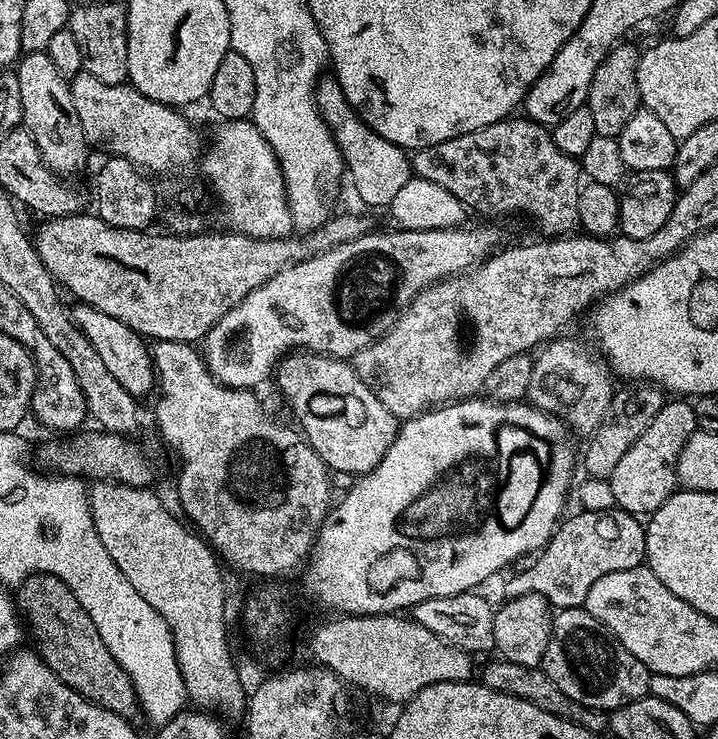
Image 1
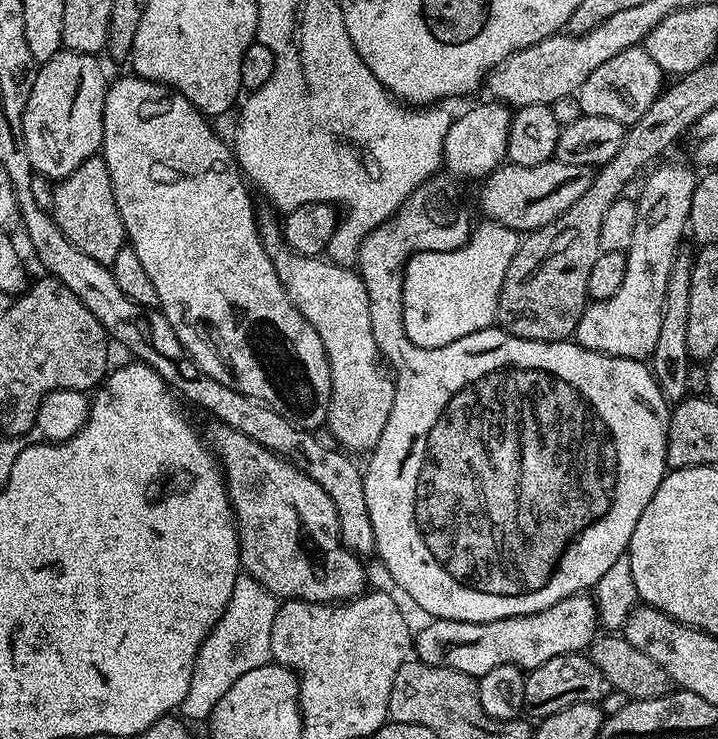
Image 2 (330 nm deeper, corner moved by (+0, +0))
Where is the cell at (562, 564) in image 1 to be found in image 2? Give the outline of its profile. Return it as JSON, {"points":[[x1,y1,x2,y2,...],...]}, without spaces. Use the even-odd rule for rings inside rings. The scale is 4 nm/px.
{"points":[[579,592,576,596,562,598,558,602,554,602,554,606,541,612,525,616,511,616,505,620,495,620,485,624,435,618,429,619,427,622,429,624,421,632,417,631,414,636,414,652,418,659,423,664,442,666,450,670,458,670,467,676,479,678,490,670,494,670,494,666,513,664,519,668,531,670,542,666,542,662,550,662,550,658,583,653,592,647,592,642,598,635,600,620,595,599,588,592]]}

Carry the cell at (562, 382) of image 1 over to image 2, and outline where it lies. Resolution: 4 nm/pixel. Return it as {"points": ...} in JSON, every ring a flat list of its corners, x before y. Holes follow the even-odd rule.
{"points":[[687,163,663,164,647,173,648,181,636,200,638,222,634,222,634,242,626,253,626,278,622,278,618,294,609,300,589,303,578,322,574,340,586,350,600,352,603,356,647,361,658,343,666,282,670,282,670,270,681,251,680,239,686,236,690,202,698,179,697,173,692,173,693,169]]}

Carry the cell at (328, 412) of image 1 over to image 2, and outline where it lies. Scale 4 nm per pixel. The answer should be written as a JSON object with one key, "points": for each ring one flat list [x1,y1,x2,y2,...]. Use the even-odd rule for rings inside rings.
{"points":[[127,74,121,80,108,84,108,93,104,99,104,146,102,155,106,166,110,170,110,182,114,186,114,198,118,206,118,214,124,223,124,230,130,247,138,254,142,267,150,282,154,282,154,290,158,290,159,311,170,322,174,334,182,342,184,351,192,357,201,373,214,378,223,384,231,384,244,396,255,400,263,400,278,414,282,414,291,424,305,430,323,429,328,419,328,407,332,397,332,383,330,382,330,366,328,355,322,346,322,338,318,338,318,330,302,318,302,314,290,302,284,293,282,282,266,254,260,241,258,231,258,212,252,209,252,200,248,197,249,185,242,175,237,163,236,153,222,137,216,136,203,112,198,111,191,102,175,88,167,84,159,84,157,80,143,80,141,76]]}

